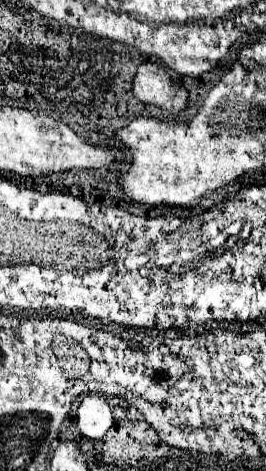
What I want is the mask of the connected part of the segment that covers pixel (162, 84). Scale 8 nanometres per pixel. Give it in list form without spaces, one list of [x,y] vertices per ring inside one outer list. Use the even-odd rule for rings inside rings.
[[[141,63],[133,77],[133,91],[139,101],[147,105],[157,105],[161,109],[179,111],[187,103],[187,91],[175,85],[169,73],[157,63]]]

